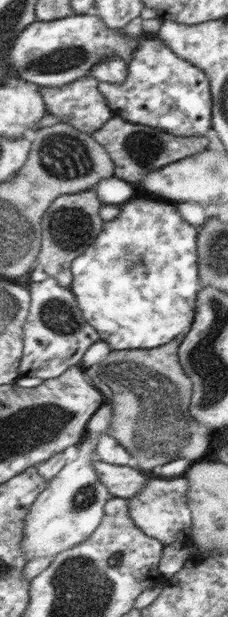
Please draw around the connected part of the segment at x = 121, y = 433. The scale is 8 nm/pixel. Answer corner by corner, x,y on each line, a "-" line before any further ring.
180,335
172,341
168,341
164,345
160,345
156,349
128,349
128,350
111,350
107,357
97,366
98,376
103,380
103,382
112,389
112,420
110,423
110,428
108,428
107,434
112,436
118,444
120,444
126,451
128,451
134,458
137,459
137,468
145,472
150,472
155,466
162,466
170,461
180,458
180,453
177,447
188,444
192,442
190,446
190,454
194,452
198,458
205,454
206,451
206,436
211,435
208,429
201,423
196,421
190,413
188,413
188,408
190,408
190,400
192,398
192,381
184,372
184,368
180,365
178,350
181,342
184,339
184,335

